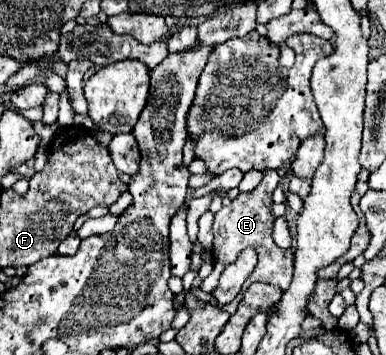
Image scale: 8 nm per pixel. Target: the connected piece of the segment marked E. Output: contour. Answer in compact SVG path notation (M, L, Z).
M266 170L262 182L252 190L252 192L240 192L238 198L230 202L230 206L222 206L214 214L214 250L212 250L212 260L214 260L214 270L224 270L228 264L236 262L240 252L244 248L254 248L258 252L258 266L250 274L250 278L244 282L242 292L256 280L280 286L286 290L292 280L292 248L282 250L276 246L272 238L272 228L274 228L274 216L272 216L272 192L278 186L278 174L276 170Z

